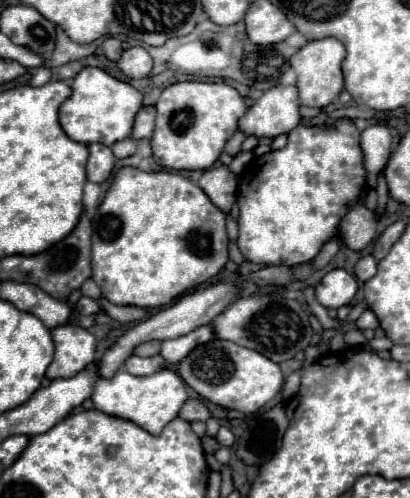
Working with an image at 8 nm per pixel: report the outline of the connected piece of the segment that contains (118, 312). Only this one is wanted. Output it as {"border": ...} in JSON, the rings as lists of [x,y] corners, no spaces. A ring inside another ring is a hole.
{"border":[[[103,296],[97,300],[97,304],[117,322],[121,324],[127,324],[127,322],[135,322],[135,320],[141,320],[145,316],[145,310],[143,308],[137,308],[137,306],[115,306],[111,304],[109,300],[105,300]]]}

